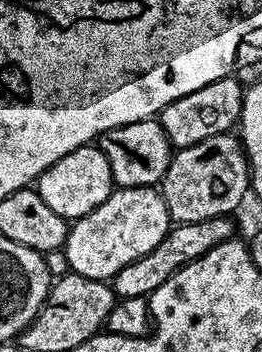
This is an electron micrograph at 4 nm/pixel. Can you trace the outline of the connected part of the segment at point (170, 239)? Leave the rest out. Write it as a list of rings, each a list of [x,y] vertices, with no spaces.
[[[218,216],[217,218],[205,218],[205,222],[189,222],[188,224],[175,224],[166,234],[163,241],[149,254],[129,262],[129,266],[121,266],[117,274],[113,277],[113,287],[116,297],[124,300],[125,298],[141,298],[142,296],[150,297],[152,292],[161,286],[177,270],[181,270],[189,262],[209,254],[213,246],[221,246],[221,242],[232,239],[236,235],[234,219],[231,216]]]

